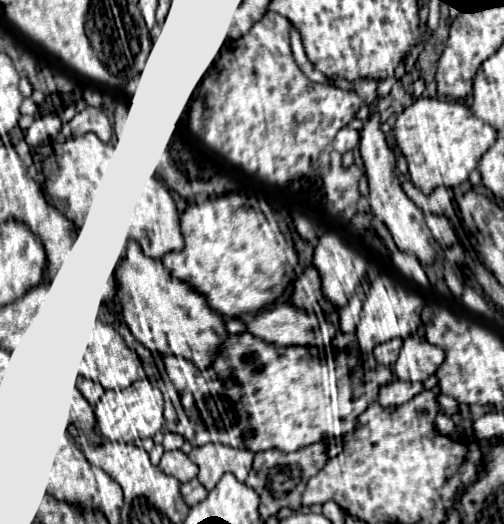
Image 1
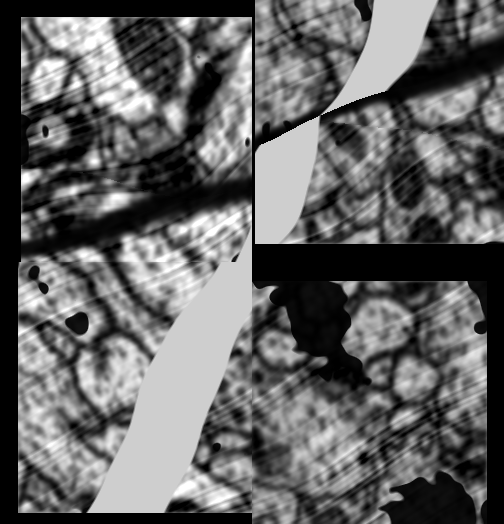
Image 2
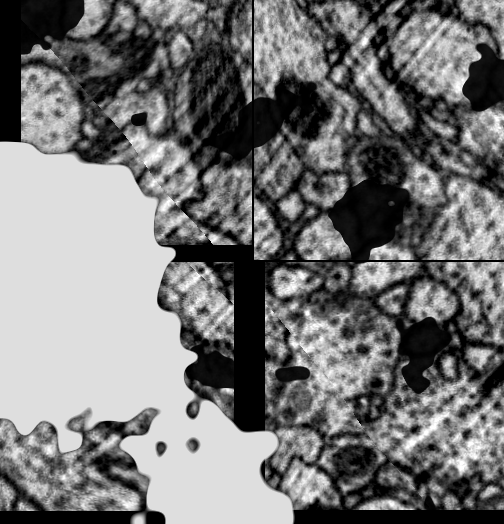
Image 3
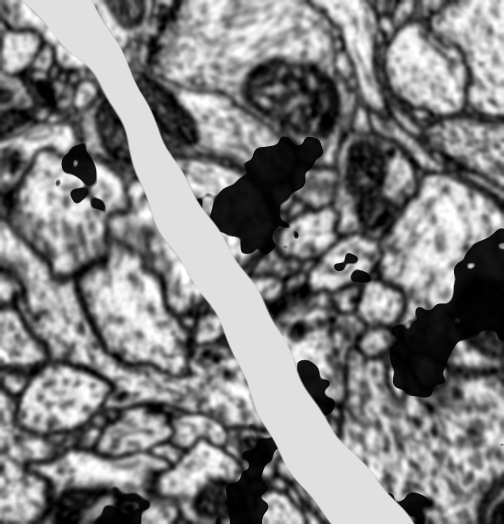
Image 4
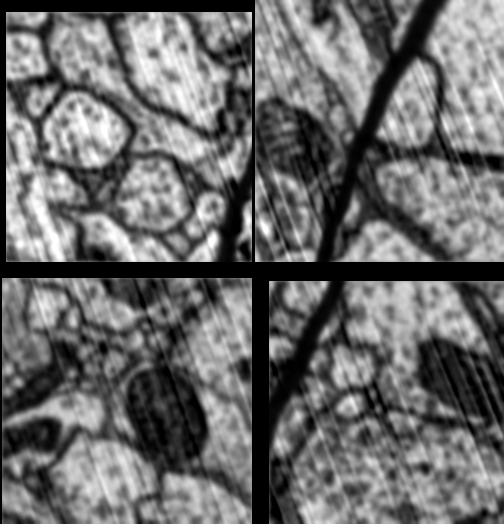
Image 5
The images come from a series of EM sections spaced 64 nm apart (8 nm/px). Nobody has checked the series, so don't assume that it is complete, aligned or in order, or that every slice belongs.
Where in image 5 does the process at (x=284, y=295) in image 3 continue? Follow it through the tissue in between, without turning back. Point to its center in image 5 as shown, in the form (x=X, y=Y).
(x=277, y=349)

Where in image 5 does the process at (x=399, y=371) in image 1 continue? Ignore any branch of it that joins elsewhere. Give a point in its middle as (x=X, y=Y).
(x=353, y=368)

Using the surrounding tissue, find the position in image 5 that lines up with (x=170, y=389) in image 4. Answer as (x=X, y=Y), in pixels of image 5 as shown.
(x=187, y=147)

